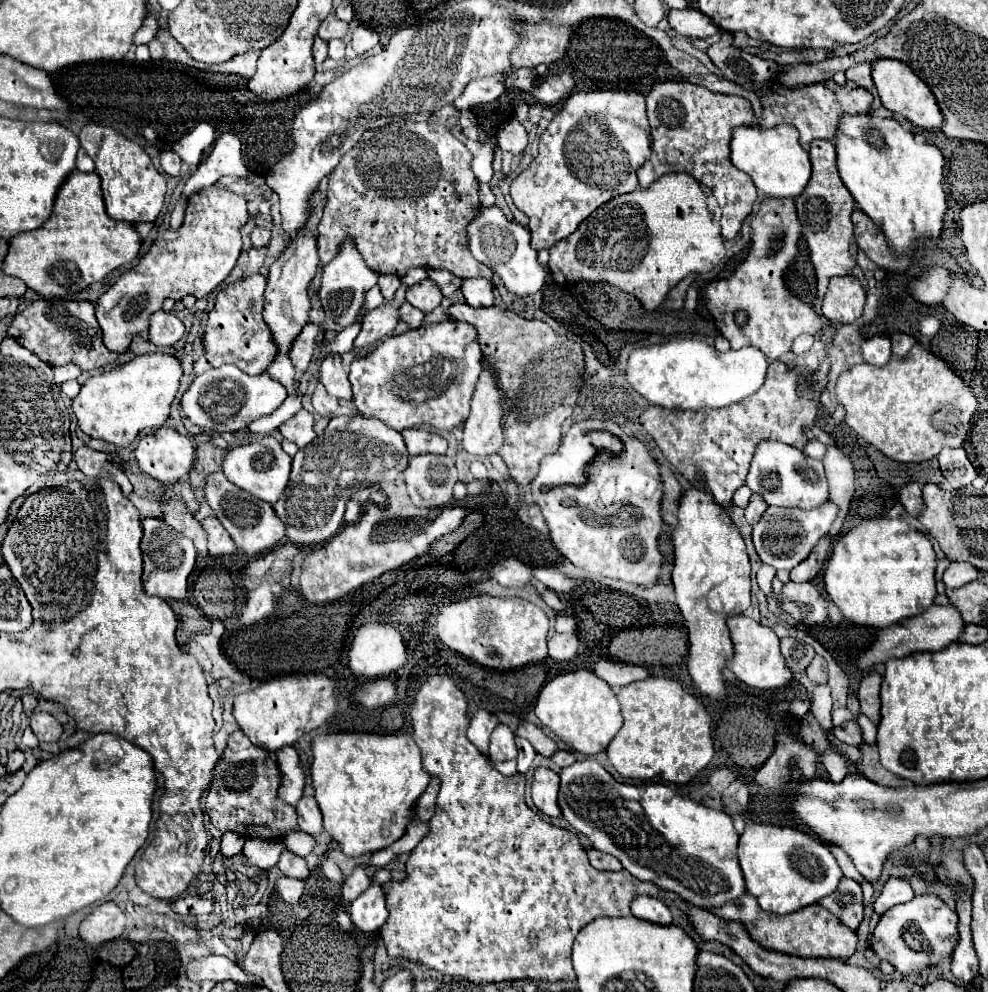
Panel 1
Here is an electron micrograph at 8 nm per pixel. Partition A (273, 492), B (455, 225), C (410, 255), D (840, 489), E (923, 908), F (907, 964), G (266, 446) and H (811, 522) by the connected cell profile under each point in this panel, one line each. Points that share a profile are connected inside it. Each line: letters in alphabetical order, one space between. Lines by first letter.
A G
B C
D
E F
H

